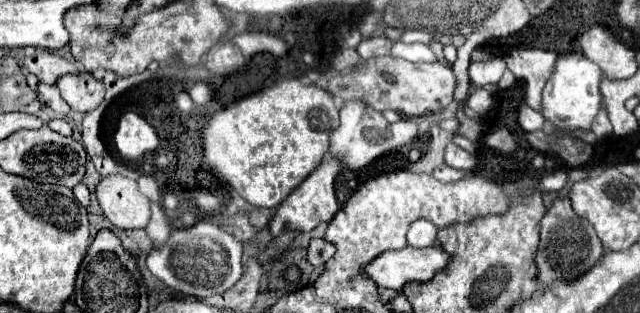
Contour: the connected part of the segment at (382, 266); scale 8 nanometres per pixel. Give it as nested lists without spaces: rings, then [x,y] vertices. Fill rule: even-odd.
[[[404,247],[400,251],[384,251],[364,269],[378,287],[400,291],[408,281],[430,281],[440,269],[446,269],[452,257],[440,247]]]

